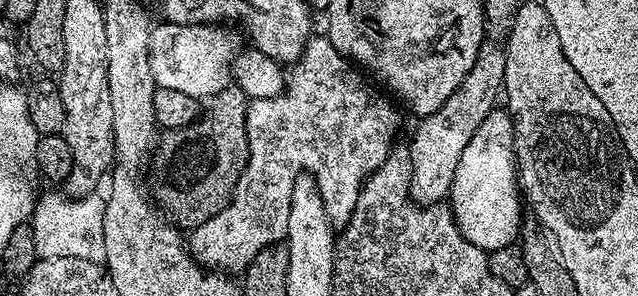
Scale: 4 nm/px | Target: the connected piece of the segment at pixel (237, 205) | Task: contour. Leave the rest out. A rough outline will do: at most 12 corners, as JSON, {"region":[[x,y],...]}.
{"region":[[329,38],[276,97],[210,218],[249,263],[285,240],[292,189],[344,228],[402,123]]}

